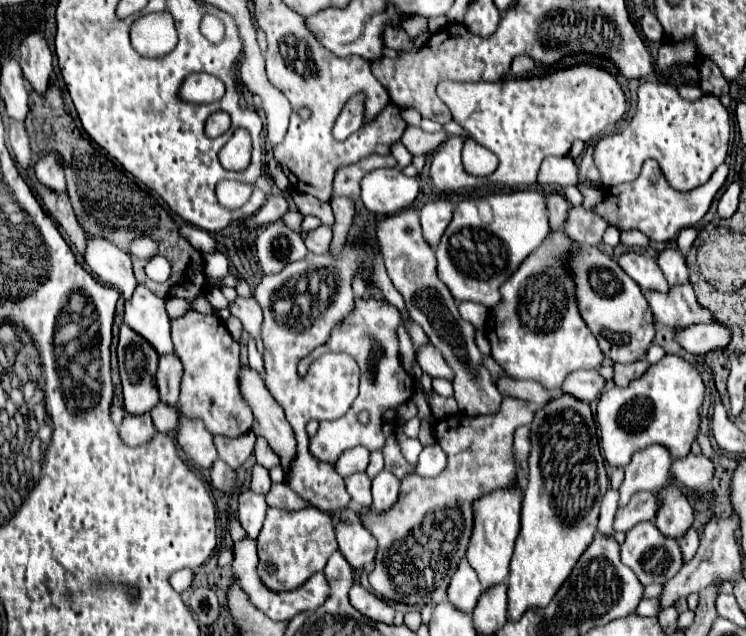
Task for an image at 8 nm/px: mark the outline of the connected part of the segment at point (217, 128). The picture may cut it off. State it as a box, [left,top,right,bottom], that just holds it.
[205,111,231,138]

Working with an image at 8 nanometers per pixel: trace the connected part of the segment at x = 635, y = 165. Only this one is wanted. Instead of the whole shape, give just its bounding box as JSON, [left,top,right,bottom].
[594,80,730,192]

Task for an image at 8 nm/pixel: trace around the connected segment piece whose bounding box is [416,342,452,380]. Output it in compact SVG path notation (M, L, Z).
M428 342L416 352L416 362L423 372L428 372L430 376L442 376L452 380L452 370L446 366L442 354Z

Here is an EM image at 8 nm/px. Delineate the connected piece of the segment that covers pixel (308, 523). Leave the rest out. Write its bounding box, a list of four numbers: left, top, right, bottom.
[258,506,338,592]

